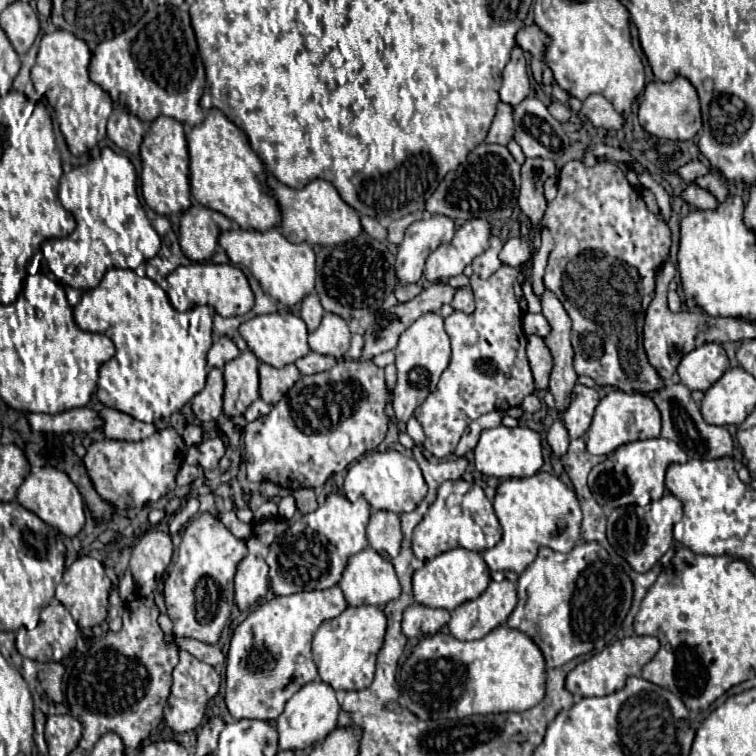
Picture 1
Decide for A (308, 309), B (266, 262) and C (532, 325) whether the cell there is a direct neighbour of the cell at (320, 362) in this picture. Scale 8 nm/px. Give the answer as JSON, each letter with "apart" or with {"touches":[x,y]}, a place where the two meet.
{"A":"apart","B":"apart","C":"apart"}

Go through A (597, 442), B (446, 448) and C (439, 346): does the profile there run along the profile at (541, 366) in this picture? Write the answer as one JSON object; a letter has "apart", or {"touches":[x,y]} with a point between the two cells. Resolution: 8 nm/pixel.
{"A":"apart","B":{"touches":[529,363]},"C":"apart"}

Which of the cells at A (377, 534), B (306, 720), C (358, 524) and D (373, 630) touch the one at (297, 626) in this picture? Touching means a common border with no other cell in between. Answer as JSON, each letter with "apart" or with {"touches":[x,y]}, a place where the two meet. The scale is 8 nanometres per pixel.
{"A":"apart","B":{"touches":[292,695]},"C":{"touches":[305,590]},"D":{"touches":[313,637]}}

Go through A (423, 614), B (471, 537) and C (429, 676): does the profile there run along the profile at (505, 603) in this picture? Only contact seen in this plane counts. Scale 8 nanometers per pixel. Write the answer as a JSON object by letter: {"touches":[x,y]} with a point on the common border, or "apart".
{"A":{"touches":[449,619]},"B":"apart","C":{"touches":[473,639]}}

